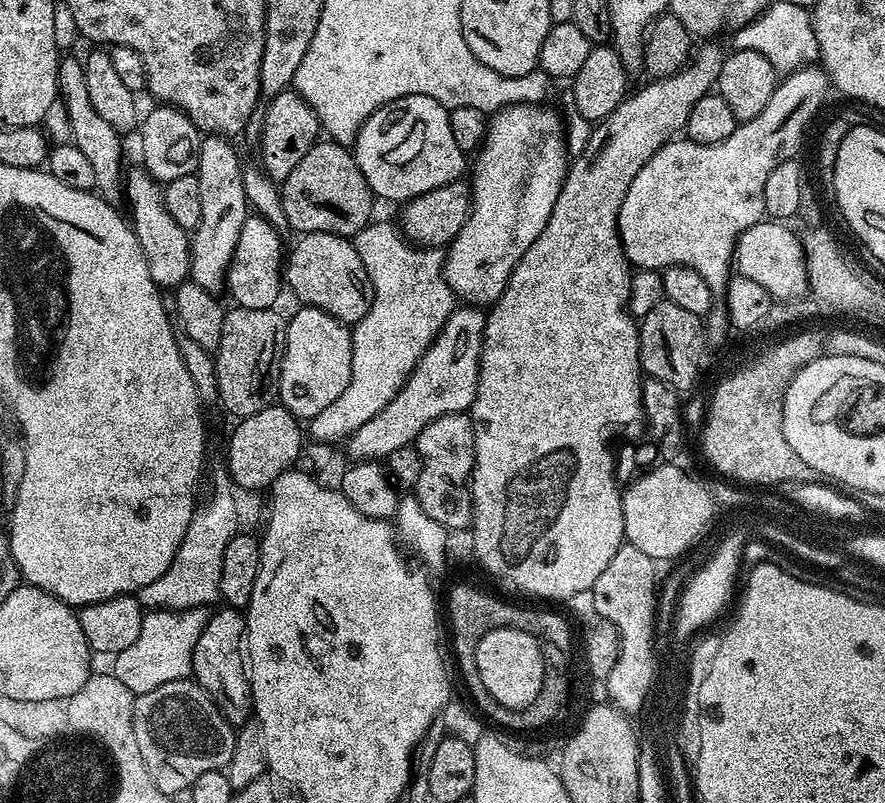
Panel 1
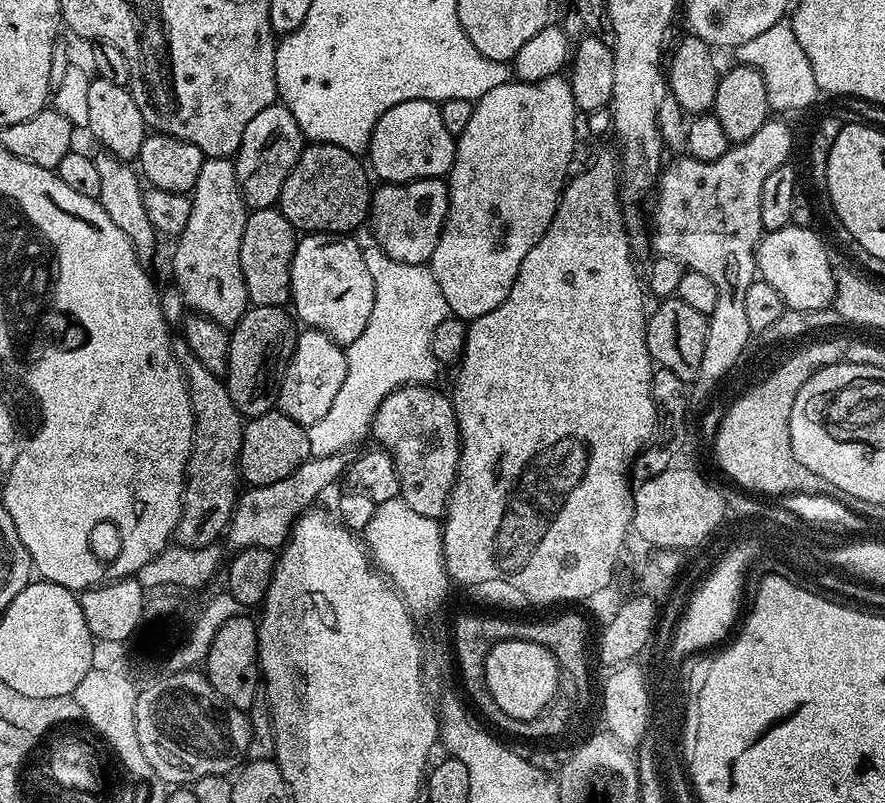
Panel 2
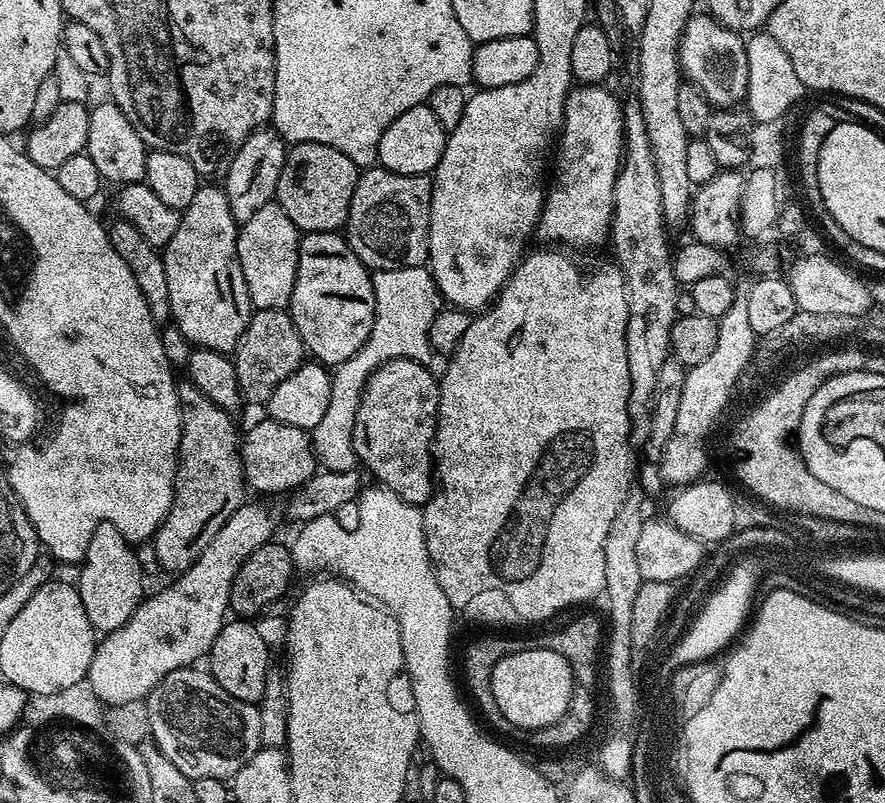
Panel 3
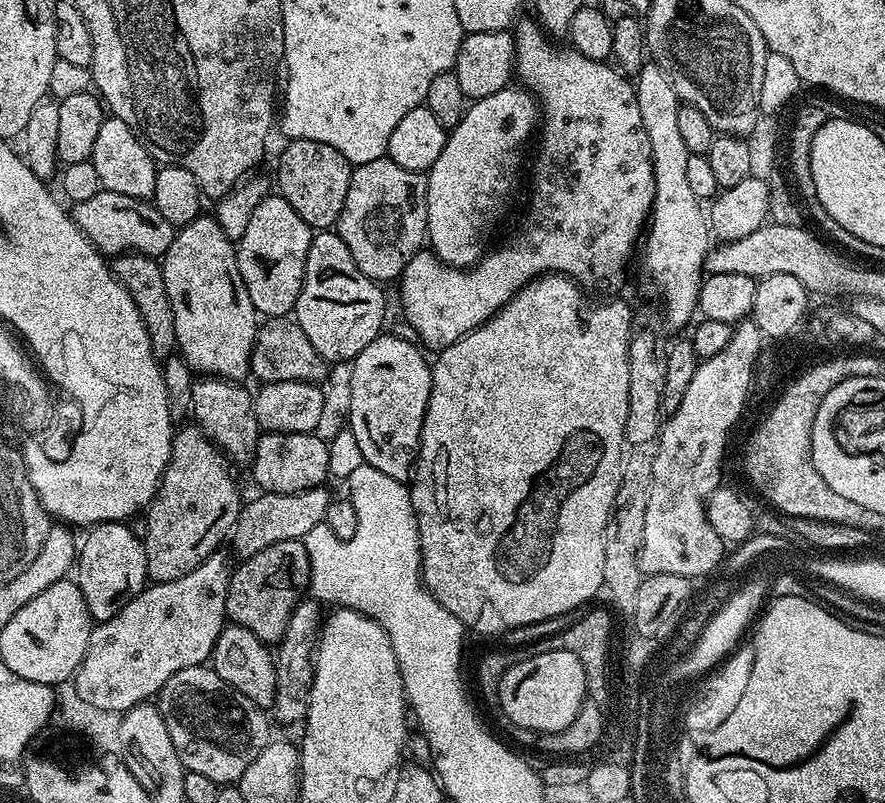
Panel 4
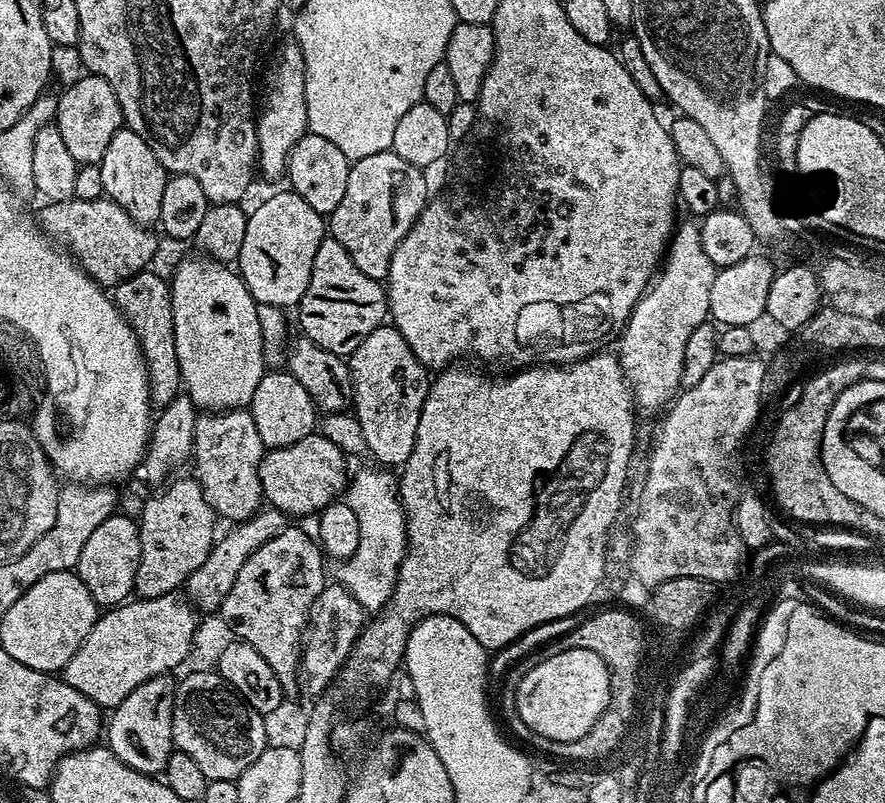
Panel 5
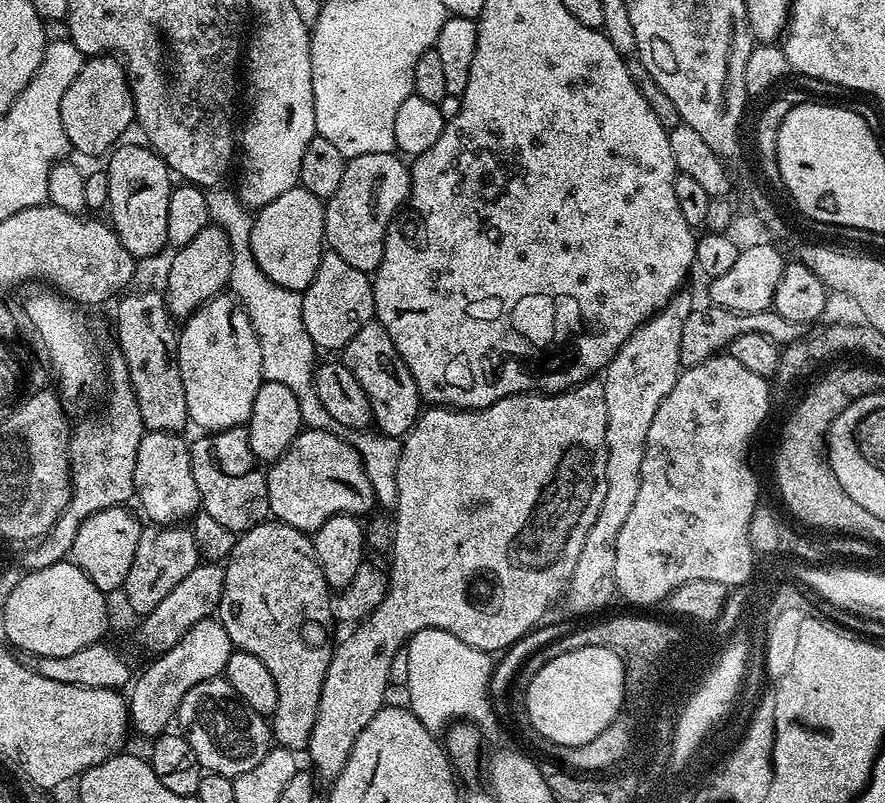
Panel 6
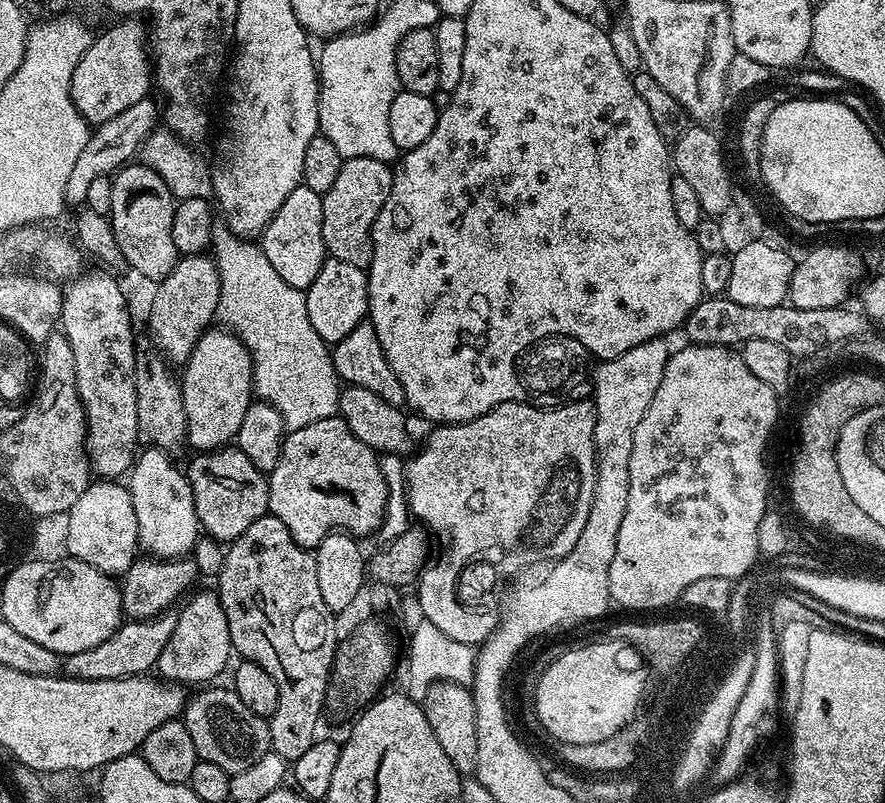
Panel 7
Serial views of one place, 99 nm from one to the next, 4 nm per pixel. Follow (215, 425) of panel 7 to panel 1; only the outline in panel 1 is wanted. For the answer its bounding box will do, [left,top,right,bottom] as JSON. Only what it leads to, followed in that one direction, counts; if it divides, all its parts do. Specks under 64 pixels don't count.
[190,135,250,294]

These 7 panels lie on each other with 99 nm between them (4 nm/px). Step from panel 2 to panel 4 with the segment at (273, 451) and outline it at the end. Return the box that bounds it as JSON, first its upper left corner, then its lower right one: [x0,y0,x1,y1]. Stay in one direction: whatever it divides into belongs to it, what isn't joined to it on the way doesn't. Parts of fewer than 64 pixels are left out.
[251,432,329,494]

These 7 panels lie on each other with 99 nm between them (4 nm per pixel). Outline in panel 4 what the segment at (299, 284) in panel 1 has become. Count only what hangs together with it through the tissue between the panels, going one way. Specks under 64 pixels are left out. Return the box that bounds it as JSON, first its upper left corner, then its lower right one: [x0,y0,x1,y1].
[294,230,384,365]

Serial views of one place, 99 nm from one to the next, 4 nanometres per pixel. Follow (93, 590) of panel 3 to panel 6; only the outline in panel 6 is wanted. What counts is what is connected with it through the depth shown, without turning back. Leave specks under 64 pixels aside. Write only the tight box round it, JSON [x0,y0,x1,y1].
[70,507,142,594]

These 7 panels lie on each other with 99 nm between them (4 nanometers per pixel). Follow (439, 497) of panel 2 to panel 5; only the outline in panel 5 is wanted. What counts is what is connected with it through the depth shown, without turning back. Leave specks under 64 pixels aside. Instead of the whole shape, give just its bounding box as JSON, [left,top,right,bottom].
[347,326,430,466]

